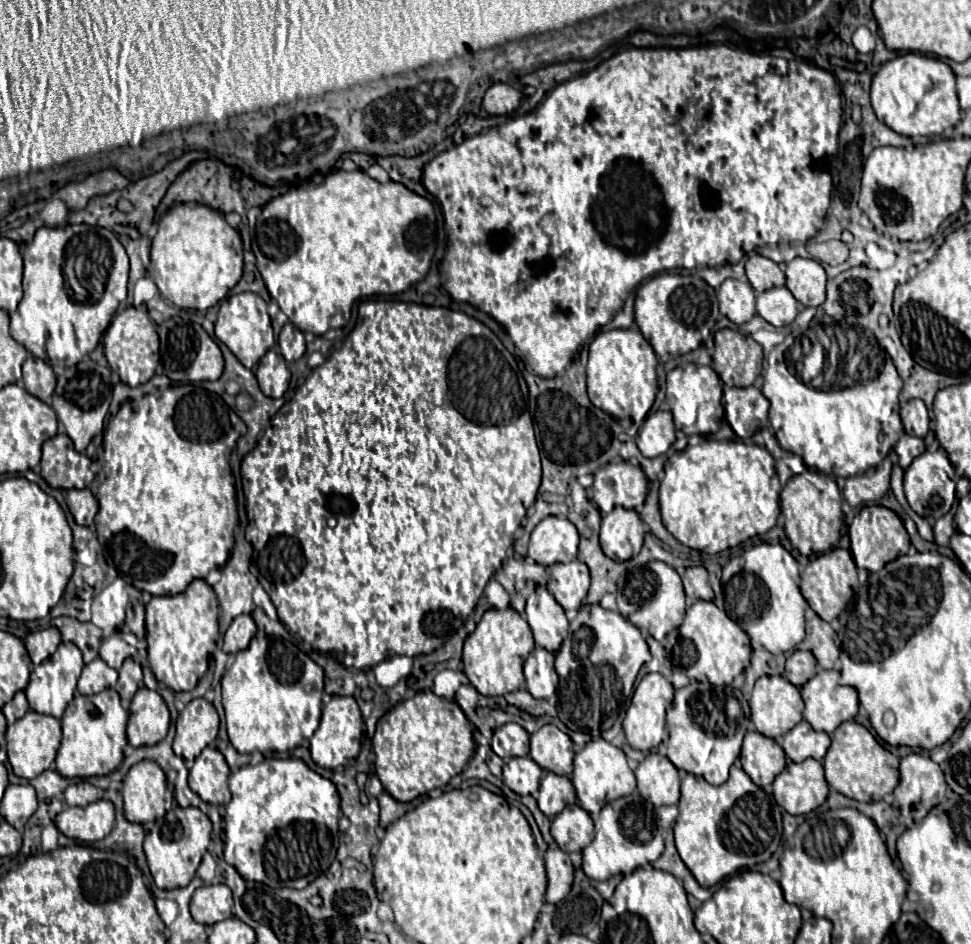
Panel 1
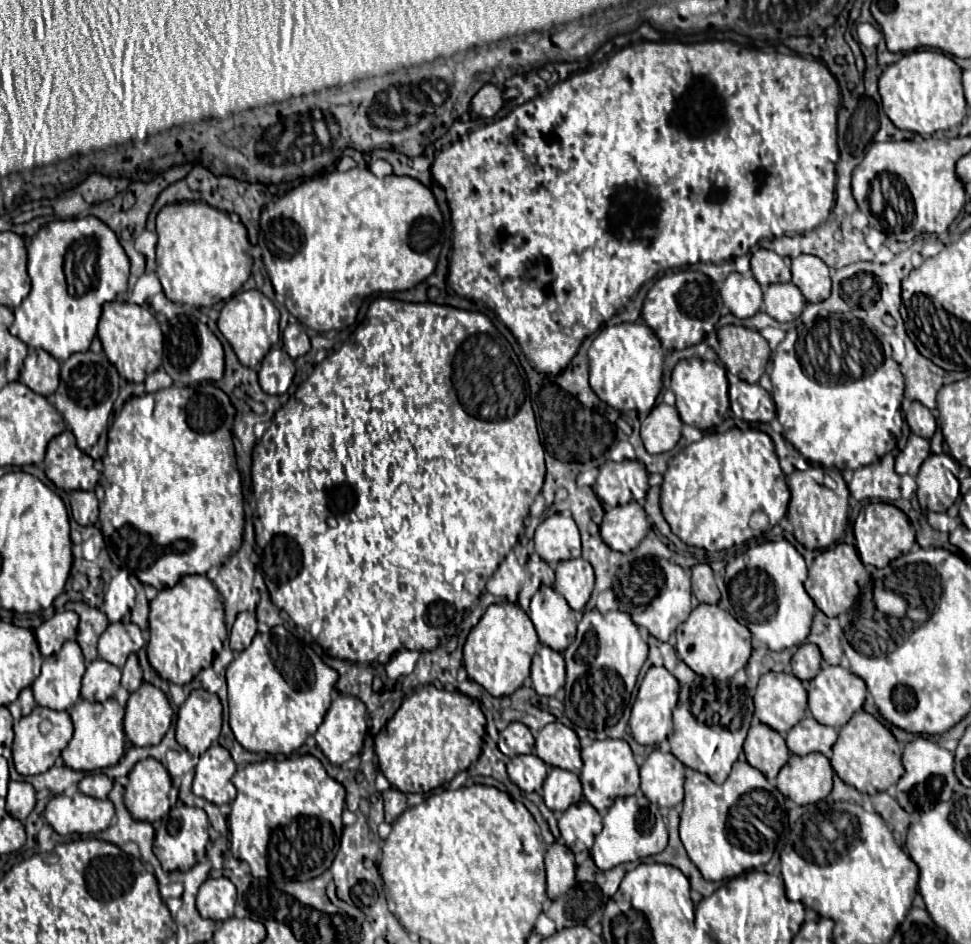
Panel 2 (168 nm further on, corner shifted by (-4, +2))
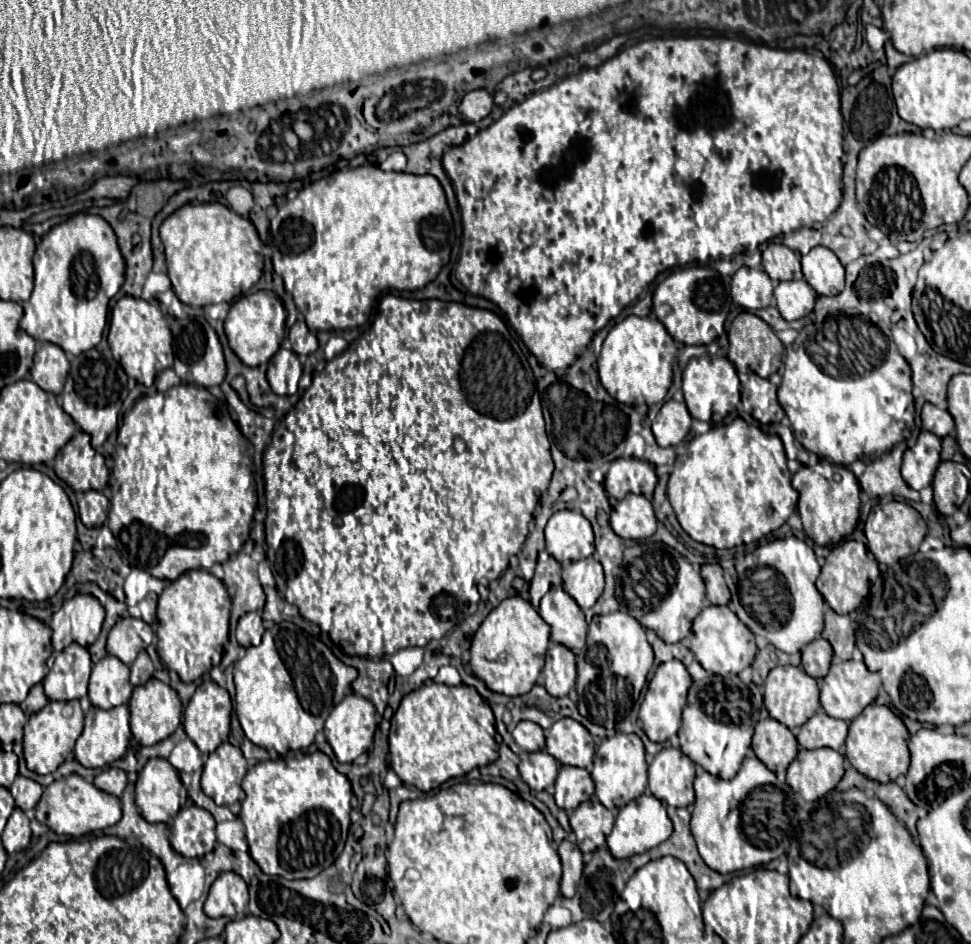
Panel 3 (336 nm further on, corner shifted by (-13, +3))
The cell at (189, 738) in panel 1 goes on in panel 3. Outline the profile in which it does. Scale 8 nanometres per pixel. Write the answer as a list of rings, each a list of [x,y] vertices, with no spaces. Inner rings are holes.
[[[206,679],[192,695],[184,711],[184,731],[196,747],[208,755],[230,735],[232,703],[224,687]]]

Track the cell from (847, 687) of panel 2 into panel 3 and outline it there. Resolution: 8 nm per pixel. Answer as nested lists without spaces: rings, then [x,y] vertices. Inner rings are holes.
[[[844,661],[832,665],[830,673],[817,679],[817,684],[820,690],[820,704],[824,707],[824,711],[834,719],[852,721],[864,711],[866,705],[874,703],[880,689],[880,675],[868,671],[868,667],[864,669],[864,661]]]

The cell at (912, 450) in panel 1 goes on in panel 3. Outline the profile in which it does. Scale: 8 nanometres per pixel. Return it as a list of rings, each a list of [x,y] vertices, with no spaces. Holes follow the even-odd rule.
[[[922,431],[918,435],[916,445],[904,451],[902,477],[912,489],[920,491],[932,485],[932,477],[936,473],[938,463],[940,463],[940,437]]]

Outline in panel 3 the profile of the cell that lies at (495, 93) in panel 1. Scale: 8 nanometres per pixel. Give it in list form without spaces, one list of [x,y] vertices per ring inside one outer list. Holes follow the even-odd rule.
[[[476,89],[476,91],[470,91],[462,97],[458,111],[464,117],[464,121],[476,123],[476,121],[484,119],[492,111],[492,107],[494,107],[492,95],[486,89]]]

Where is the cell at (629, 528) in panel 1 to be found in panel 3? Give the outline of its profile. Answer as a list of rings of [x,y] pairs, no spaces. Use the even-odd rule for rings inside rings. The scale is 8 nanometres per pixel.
[[[628,495],[614,505],[610,525],[622,539],[646,539],[654,535],[658,521],[652,503],[644,495]]]

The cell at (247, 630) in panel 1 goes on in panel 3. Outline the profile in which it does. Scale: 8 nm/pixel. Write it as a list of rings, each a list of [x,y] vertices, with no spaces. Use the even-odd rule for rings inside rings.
[[[246,613],[244,617],[240,617],[236,627],[236,639],[242,647],[260,645],[262,633],[264,633],[264,625],[260,613]]]

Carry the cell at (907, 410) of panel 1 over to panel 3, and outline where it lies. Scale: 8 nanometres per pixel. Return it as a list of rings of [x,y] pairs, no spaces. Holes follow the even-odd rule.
[[[924,403],[921,419],[923,428],[934,433],[934,435],[938,435],[938,437],[946,437],[948,433],[954,431],[954,419],[950,417],[950,413],[946,409],[936,407],[936,405]]]

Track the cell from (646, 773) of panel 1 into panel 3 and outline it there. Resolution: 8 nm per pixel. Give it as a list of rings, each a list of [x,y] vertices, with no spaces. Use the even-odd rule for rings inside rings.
[[[662,749],[648,767],[650,791],[670,807],[688,807],[694,803],[694,761],[680,749]]]

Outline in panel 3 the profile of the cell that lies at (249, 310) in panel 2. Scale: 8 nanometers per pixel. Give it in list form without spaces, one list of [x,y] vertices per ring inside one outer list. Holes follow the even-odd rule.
[[[256,291],[242,295],[238,301],[232,303],[230,313],[224,323],[224,331],[228,337],[230,349],[244,361],[248,367],[266,365],[272,355],[280,349],[286,334],[286,310],[281,300],[270,291]]]

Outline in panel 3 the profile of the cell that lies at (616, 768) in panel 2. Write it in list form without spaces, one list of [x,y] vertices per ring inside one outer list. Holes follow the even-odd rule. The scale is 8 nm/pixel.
[[[616,733],[614,737],[604,739],[594,755],[594,769],[592,779],[596,783],[596,797],[604,807],[610,811],[624,807],[628,801],[640,797],[648,785],[646,775],[646,761],[644,761],[644,743],[638,735]]]

